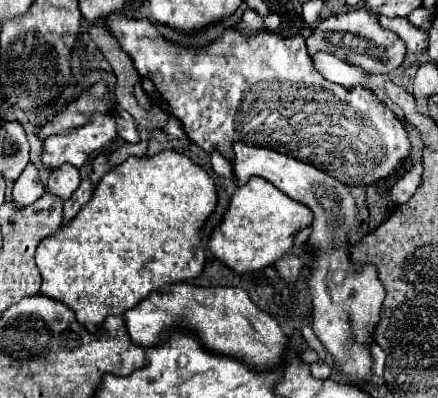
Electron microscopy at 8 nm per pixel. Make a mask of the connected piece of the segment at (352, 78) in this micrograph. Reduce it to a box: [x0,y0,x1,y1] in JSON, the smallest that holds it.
[312,53,372,87]

